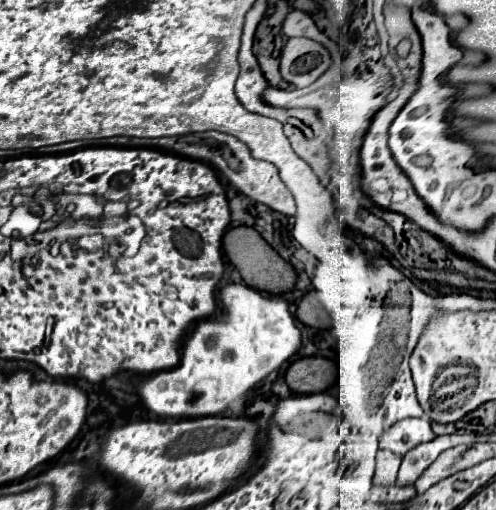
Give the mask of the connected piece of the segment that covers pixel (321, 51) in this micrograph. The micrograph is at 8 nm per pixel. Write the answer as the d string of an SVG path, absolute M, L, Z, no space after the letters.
M290 38L280 54L280 74L296 88L310 86L330 68L330 64L330 52L326 52L322 44L306 38Z

